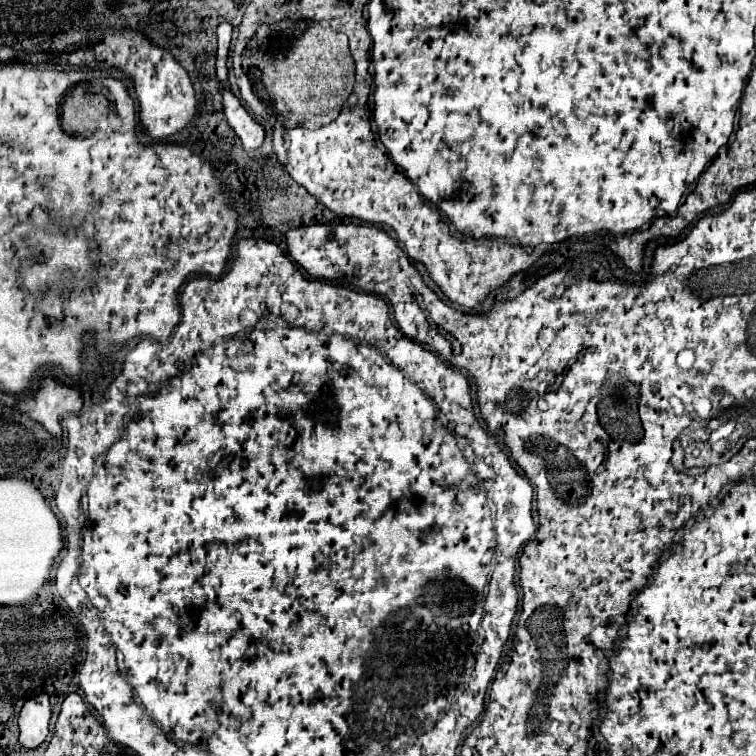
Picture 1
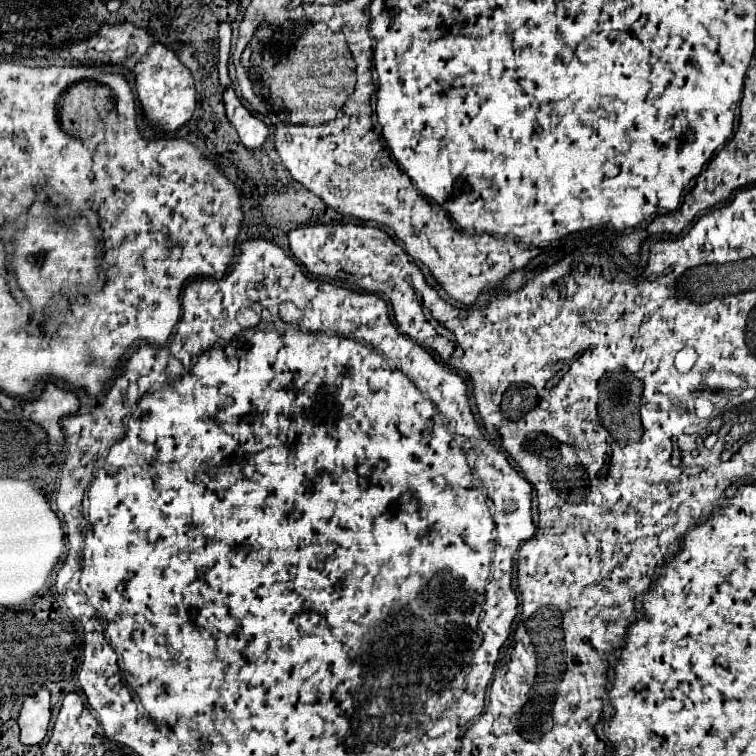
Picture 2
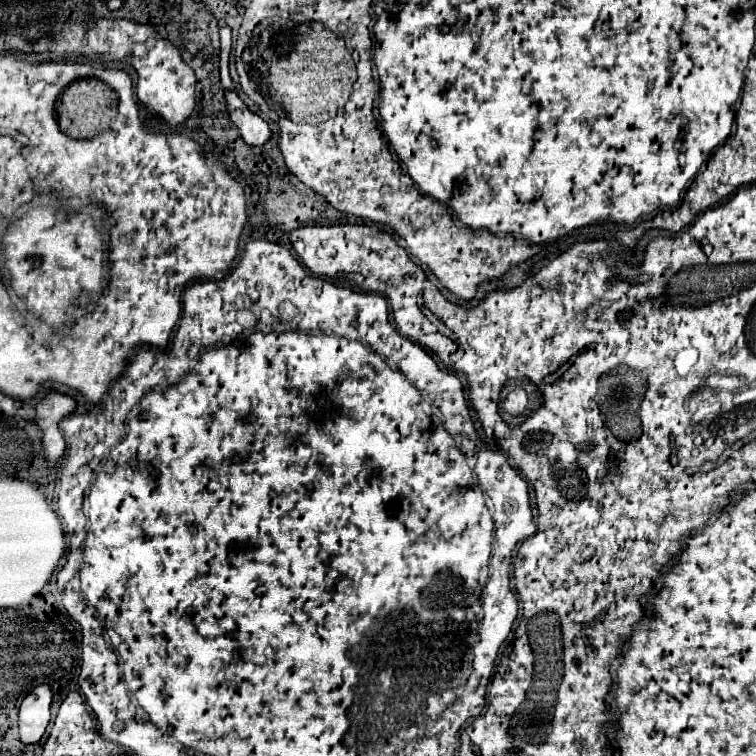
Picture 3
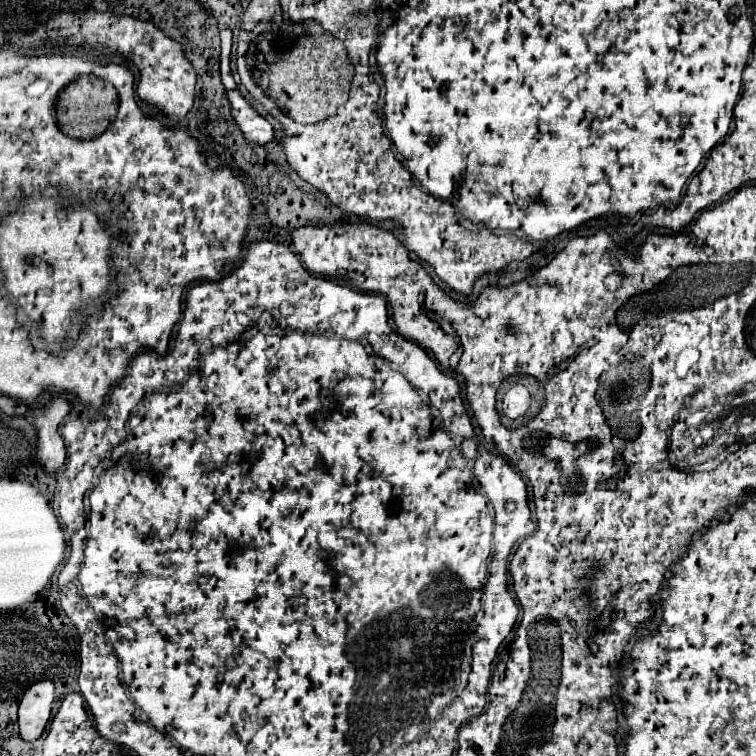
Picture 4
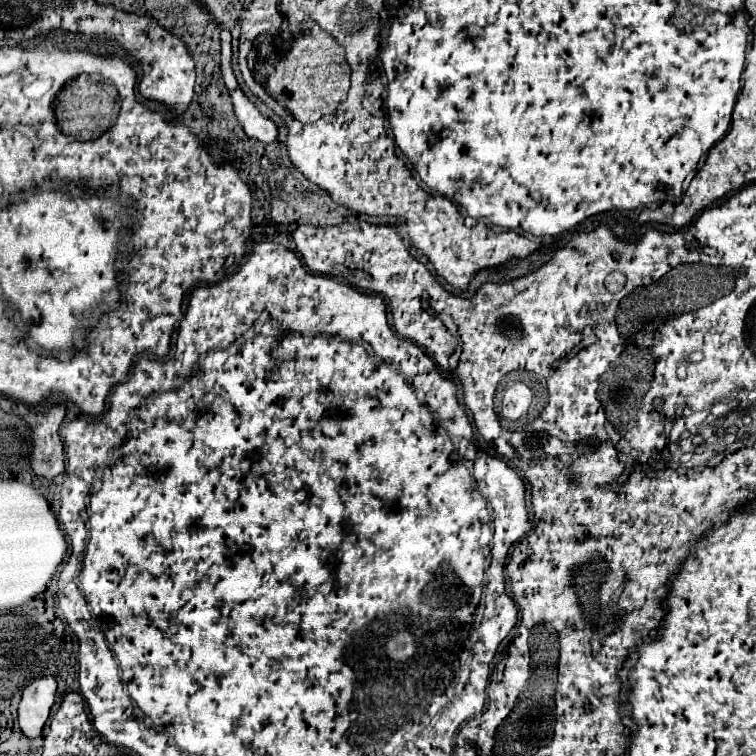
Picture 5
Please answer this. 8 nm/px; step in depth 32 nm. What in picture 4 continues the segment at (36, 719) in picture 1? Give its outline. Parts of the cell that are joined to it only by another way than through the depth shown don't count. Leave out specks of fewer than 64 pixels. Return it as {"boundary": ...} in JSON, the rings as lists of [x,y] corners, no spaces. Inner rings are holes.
{"boundary":[[[42,680],[32,684],[18,708],[18,724],[20,724],[20,738],[34,742],[42,736],[48,720],[50,720],[50,710],[54,702],[54,682]]]}

